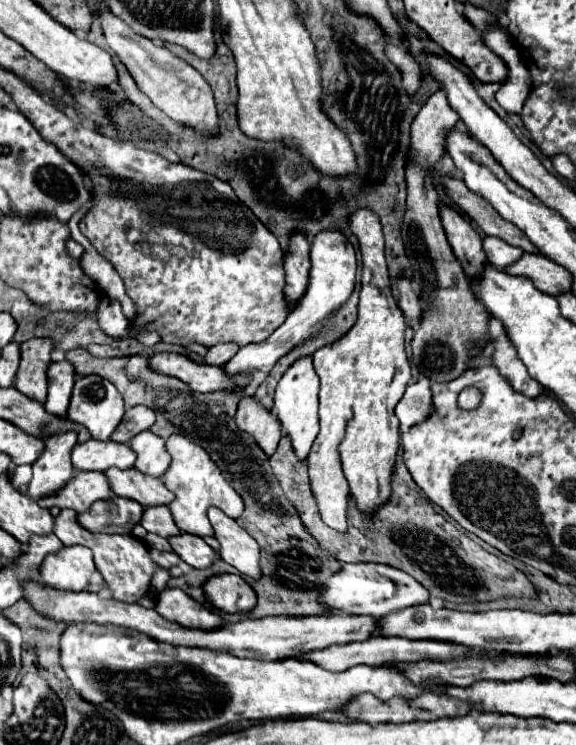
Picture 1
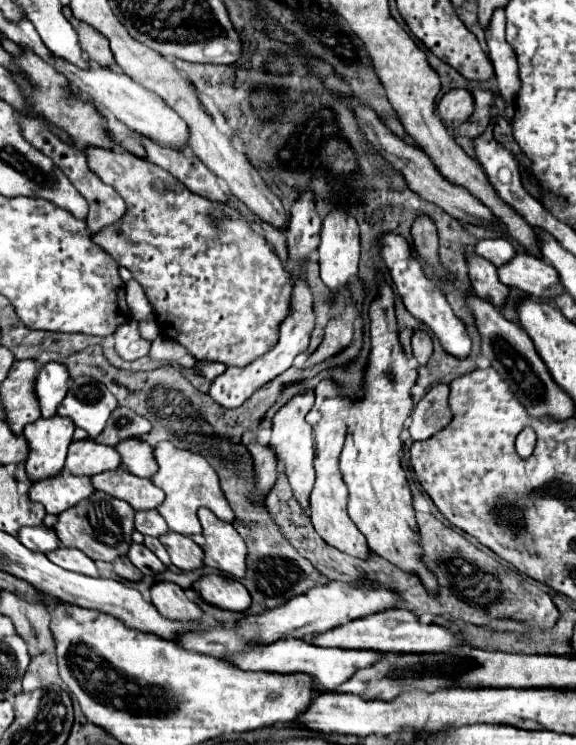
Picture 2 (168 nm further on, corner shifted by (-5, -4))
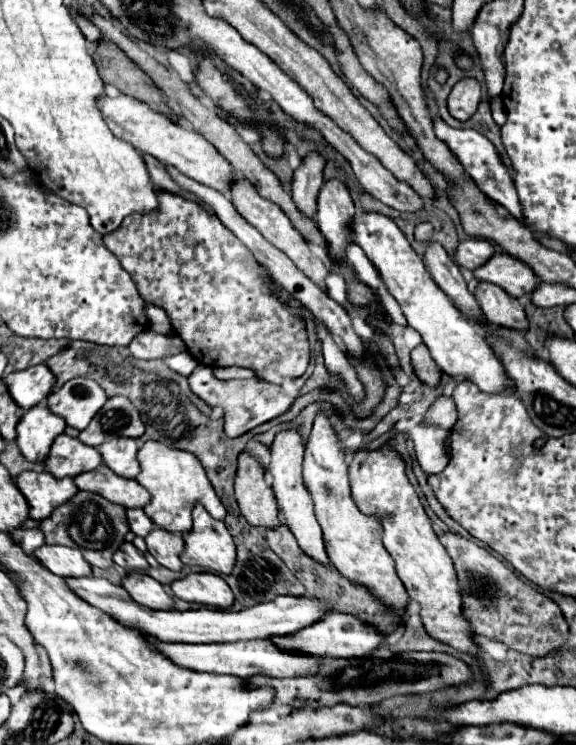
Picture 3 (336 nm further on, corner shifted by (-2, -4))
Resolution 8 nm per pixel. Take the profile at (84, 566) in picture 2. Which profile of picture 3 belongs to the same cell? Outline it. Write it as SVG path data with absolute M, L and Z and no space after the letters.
M44 544L34 554L52 574L58 574L62 578L80 578L80 576L92 574L90 564L84 560L82 552L78 552L76 548Z

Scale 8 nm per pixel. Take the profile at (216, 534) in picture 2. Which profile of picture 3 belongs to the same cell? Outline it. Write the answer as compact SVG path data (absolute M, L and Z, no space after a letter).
M204 506L192 510L194 528L184 540L180 560L190 566L210 568L218 574L230 574L236 562L236 544L224 522L214 520Z

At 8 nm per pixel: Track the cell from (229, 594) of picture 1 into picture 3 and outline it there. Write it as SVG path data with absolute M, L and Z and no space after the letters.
M210 572L188 574L180 580L174 580L170 588L176 598L186 602L198 602L204 606L230 608L234 602L234 594L230 586L220 576Z

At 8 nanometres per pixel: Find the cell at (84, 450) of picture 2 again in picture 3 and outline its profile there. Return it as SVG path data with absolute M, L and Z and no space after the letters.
M66 434L54 438L50 454L44 460L46 470L54 478L74 478L82 472L94 470L98 464L102 464L102 456L96 448L86 446L78 438L70 438Z

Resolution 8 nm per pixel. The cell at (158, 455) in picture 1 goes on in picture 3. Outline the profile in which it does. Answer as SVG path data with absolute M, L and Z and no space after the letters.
M114 438L110 442L104 442L98 446L98 452L102 454L102 462L118 476L136 478L140 472L140 464L136 460L138 446L132 438Z

